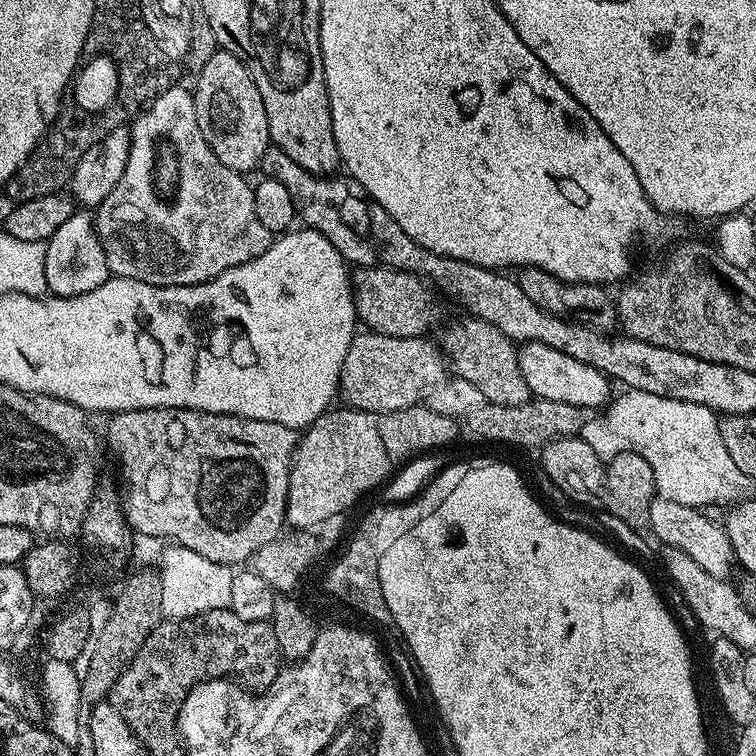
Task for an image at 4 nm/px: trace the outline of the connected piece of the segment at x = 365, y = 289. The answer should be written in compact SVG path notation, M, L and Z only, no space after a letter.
M382 267L356 268L351 277L356 315L365 329L394 338L414 338L428 334L432 323L440 316L437 293L413 272L399 272L393 268Z

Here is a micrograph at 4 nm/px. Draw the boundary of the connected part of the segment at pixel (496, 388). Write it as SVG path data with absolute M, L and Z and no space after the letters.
M465 315L465 320L452 324L444 332L442 351L459 379L470 382L482 390L485 401L498 406L522 406L533 399L530 386L522 376L517 345L498 326L475 316Z

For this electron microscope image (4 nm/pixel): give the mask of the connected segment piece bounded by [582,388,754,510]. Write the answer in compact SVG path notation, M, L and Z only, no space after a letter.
M633 388L623 394L624 400L613 399L596 414L601 416L585 419L582 439L600 460L607 462L623 452L642 454L654 470L657 493L697 510L712 501L728 506L753 499L754 482L730 458L719 433L717 413L711 408Z

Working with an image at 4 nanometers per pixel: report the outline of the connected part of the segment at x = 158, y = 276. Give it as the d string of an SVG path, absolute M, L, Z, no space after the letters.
M175 86L152 100L131 121L130 135L132 141L130 142L130 154L126 162L126 170L122 170L122 178L118 178L118 184L114 186L114 190L110 190L108 197L98 205L94 212L96 235L100 238L100 244L106 254L108 270L113 277L121 280L134 278L135 280L146 282L150 286L170 286L171 284L190 286L191 284L201 284L207 280L212 280L228 268L242 266L242 262L250 262L254 258L266 254L266 250L271 246L274 239L274 233L266 230L266 226L262 226L262 221L258 218L258 214L254 214L253 185L251 183L247 184L244 181L247 179L241 173L230 170L230 166L222 166L222 162L218 162L214 150L210 150L206 138L202 138L202 130L198 130L198 118L194 110L192 92L189 89L186 90L181 86Z

